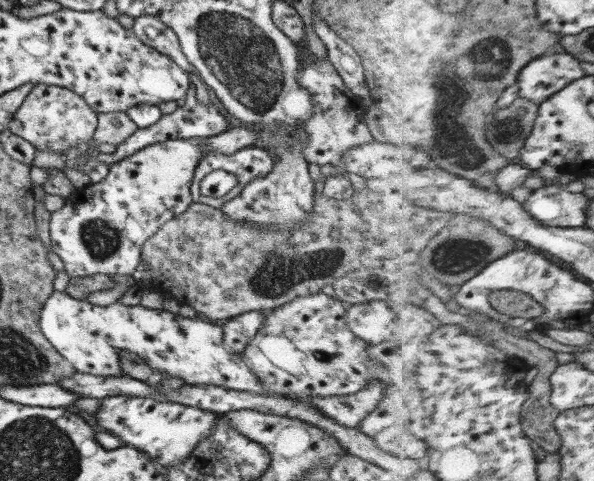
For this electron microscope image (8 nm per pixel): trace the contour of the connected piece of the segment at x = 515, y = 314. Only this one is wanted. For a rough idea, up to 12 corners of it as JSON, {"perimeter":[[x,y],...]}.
{"perimeter":[[518,289],[494,290],[490,302],[513,318],[537,320],[541,303]]}

